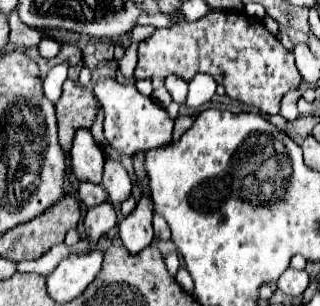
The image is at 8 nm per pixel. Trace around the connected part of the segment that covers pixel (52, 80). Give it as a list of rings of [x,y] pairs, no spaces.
[[[68,62],[56,64],[56,66],[48,72],[48,76],[44,78],[44,94],[46,94],[48,100],[56,102],[56,100],[60,98],[60,94],[62,94],[62,82],[64,82],[64,78],[68,76],[68,68],[70,68]]]

